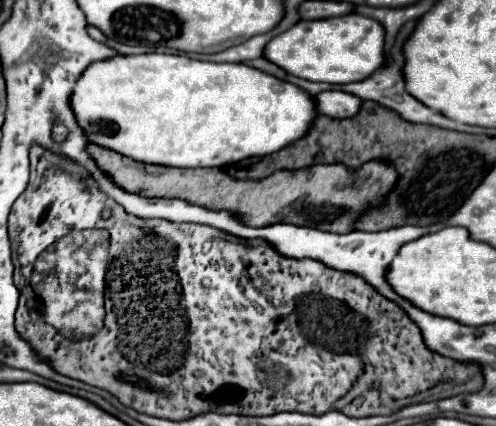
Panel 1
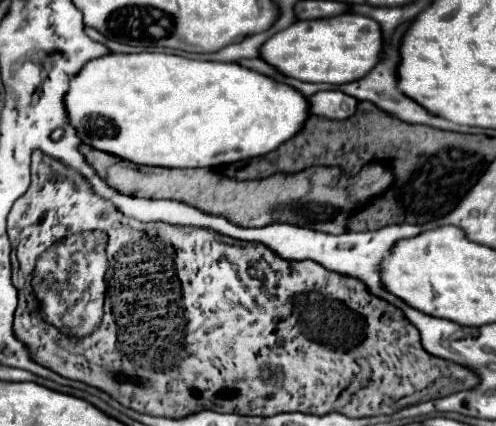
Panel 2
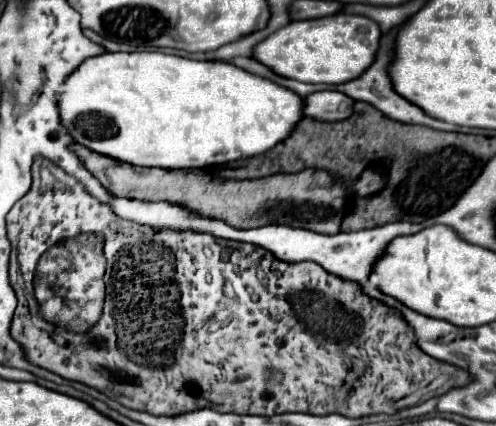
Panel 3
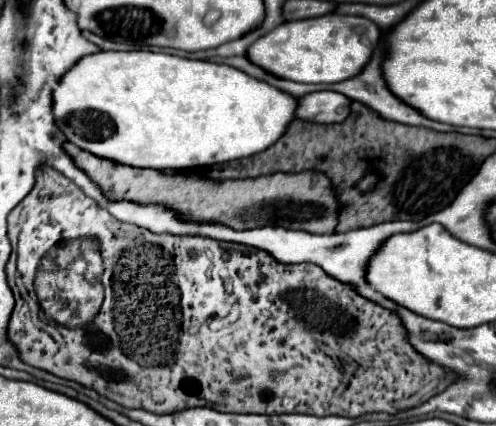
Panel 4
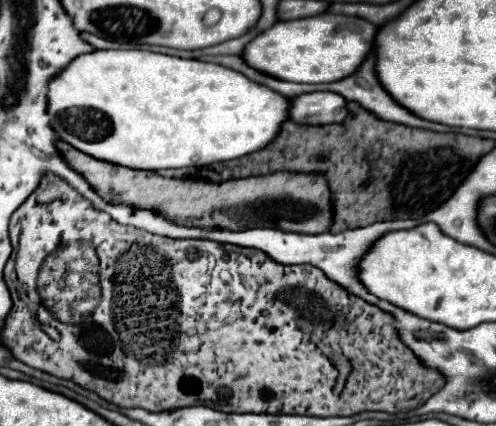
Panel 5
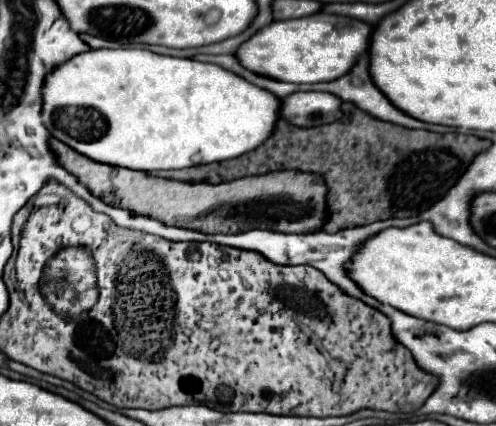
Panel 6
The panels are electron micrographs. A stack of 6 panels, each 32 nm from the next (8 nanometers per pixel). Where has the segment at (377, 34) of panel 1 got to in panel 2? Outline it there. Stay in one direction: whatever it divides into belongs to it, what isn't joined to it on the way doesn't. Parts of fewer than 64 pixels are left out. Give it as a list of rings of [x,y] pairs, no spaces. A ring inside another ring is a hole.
[[[346,12],[334,18],[294,22],[284,32],[276,32],[276,36],[268,38],[258,58],[274,66],[284,76],[302,82],[346,84],[350,80],[360,80],[376,66],[380,58],[380,48],[382,48],[380,24],[368,16]]]

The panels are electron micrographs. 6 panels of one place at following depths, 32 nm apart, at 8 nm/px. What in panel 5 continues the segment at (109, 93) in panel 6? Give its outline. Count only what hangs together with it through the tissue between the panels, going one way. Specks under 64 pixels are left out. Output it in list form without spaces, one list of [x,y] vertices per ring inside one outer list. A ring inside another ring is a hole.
[[[150,50],[88,52],[54,76],[48,88],[48,124],[52,124],[60,140],[96,160],[136,170],[184,168],[168,164],[206,166],[246,156],[272,142],[286,118],[288,98],[250,82],[244,74],[220,64],[154,54]]]

